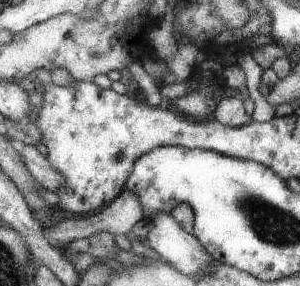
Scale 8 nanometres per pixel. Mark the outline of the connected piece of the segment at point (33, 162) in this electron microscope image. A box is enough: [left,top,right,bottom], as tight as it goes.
[17,144,64,192]

